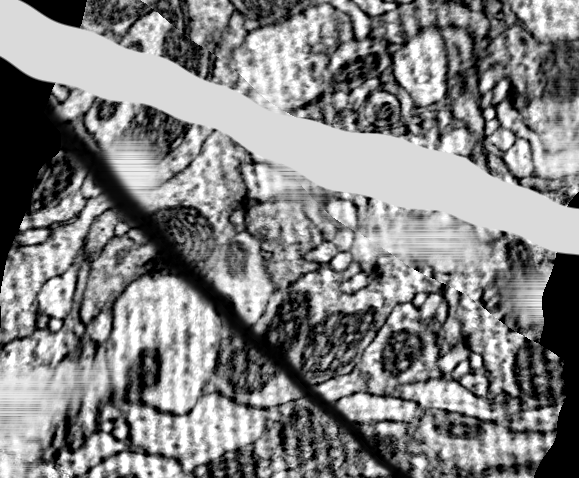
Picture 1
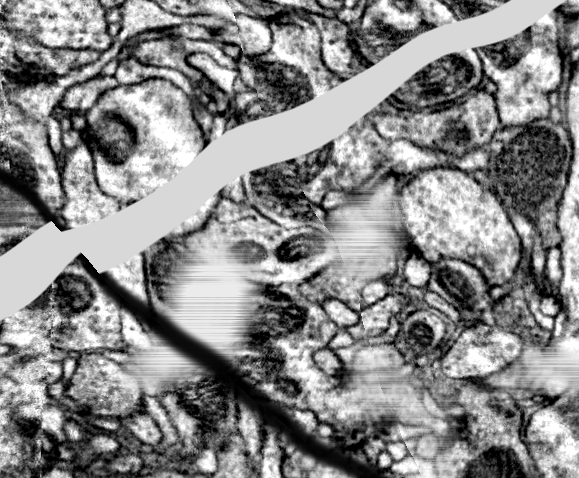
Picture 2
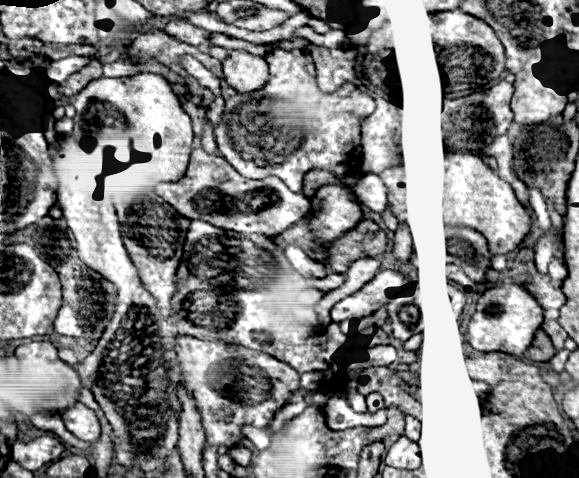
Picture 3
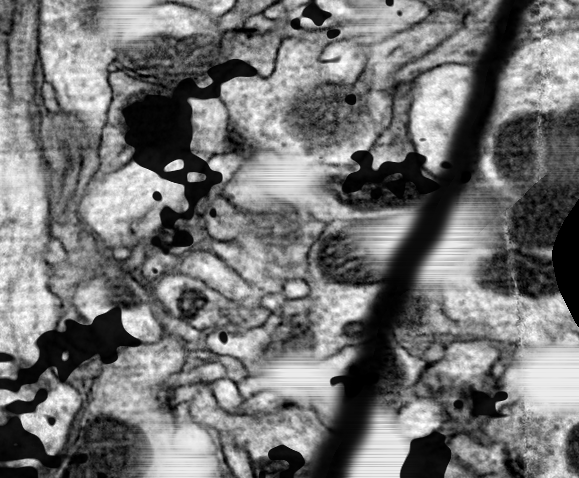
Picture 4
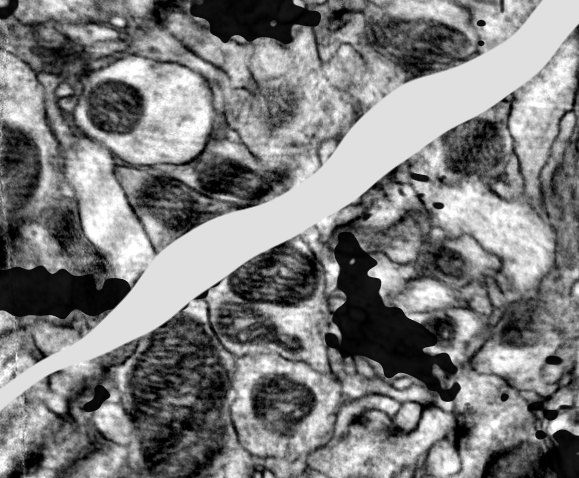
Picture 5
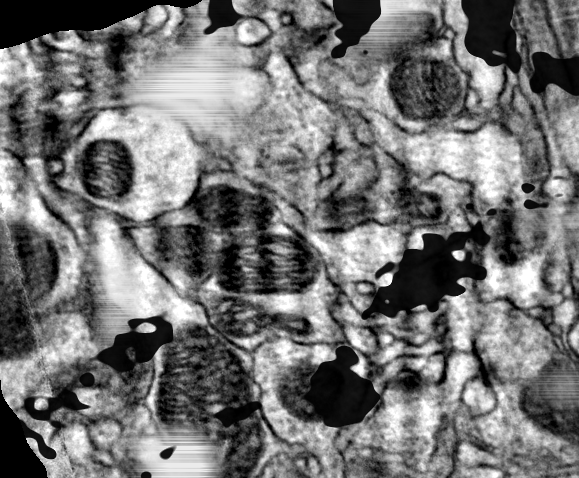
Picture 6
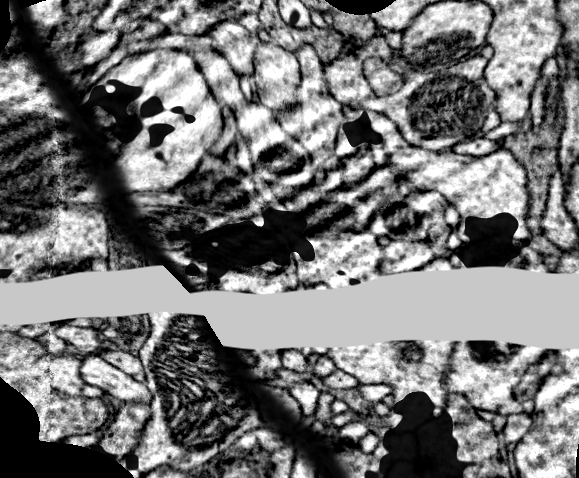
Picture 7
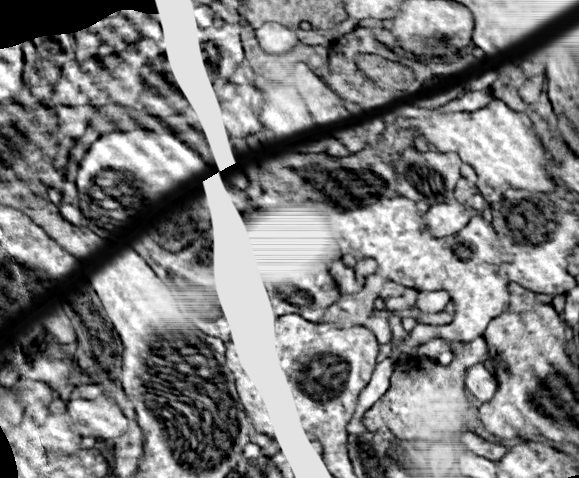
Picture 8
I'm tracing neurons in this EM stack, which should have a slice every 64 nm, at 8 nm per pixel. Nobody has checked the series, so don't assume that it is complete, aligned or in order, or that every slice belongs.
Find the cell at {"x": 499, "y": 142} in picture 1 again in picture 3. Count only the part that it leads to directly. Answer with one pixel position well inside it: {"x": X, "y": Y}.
{"x": 413, "y": 429}

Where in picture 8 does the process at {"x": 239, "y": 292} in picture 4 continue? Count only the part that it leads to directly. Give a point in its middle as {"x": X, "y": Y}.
{"x": 444, "y": 219}

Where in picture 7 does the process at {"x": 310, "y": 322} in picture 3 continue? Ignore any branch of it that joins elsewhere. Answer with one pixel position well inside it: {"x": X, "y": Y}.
{"x": 325, "y": 367}

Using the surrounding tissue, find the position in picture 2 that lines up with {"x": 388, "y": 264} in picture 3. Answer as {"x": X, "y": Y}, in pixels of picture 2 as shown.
{"x": 402, "y": 282}

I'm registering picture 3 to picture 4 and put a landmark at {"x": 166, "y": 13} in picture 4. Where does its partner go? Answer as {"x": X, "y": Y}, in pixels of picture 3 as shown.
{"x": 459, "y": 23}

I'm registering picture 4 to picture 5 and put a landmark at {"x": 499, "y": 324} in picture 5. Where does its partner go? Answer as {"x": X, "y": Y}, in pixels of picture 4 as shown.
{"x": 135, "y": 284}

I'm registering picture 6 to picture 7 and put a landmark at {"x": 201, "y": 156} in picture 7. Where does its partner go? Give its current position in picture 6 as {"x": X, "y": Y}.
{"x": 200, "y": 176}

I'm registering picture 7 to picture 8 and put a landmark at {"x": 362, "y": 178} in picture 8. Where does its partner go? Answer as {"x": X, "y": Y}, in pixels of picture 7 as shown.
{"x": 334, "y": 211}

